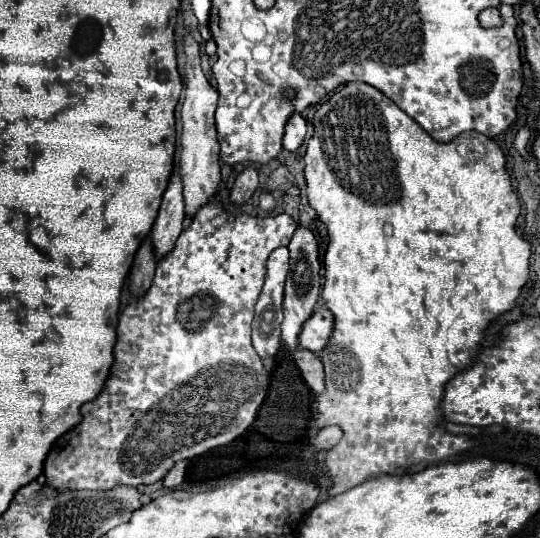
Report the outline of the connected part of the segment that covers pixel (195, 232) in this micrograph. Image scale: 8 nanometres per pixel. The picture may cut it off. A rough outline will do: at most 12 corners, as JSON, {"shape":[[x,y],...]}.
{"shape":[[218,197],[120,315],[52,489],[160,483],[252,425],[288,213]]}

